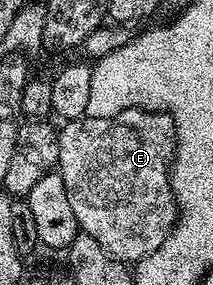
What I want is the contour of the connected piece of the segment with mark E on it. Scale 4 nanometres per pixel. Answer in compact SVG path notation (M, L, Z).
M133 107L116 113L110 119L83 117L63 122L58 137L56 170L64 181L64 189L68 189L68 202L72 205L72 213L76 213L79 232L92 237L113 259L121 259L127 265L156 253L176 226L180 214L170 188L176 146L172 117L165 111Z

